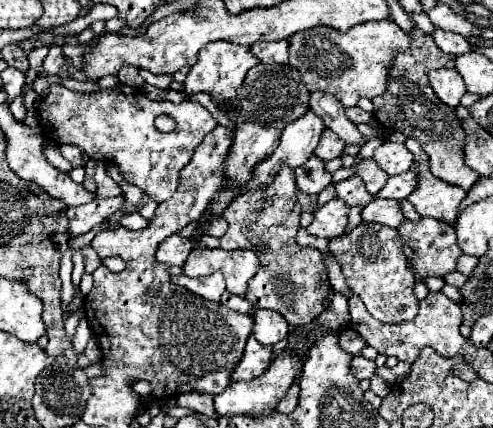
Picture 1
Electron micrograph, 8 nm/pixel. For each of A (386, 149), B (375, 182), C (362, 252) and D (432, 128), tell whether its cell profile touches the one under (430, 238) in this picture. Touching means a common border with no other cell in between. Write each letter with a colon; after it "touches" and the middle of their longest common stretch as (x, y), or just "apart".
A: apart
B: apart
C: touches (402, 243)
D: apart

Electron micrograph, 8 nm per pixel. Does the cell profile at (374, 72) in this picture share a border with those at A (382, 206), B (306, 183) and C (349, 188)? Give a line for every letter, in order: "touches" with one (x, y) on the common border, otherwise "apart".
A: apart
B: apart
C: apart

